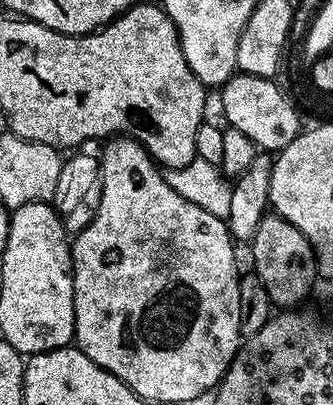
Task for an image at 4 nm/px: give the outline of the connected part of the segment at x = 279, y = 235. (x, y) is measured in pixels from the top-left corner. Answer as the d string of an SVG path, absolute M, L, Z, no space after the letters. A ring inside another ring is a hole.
M268 213L263 216L261 225L257 225L257 233L249 244L251 259L255 262L253 274L265 285L265 293L269 293L272 304L279 309L295 309L307 299L307 294L315 287L317 280L317 264L315 250L311 242L297 229L297 225L289 225L280 215Z

